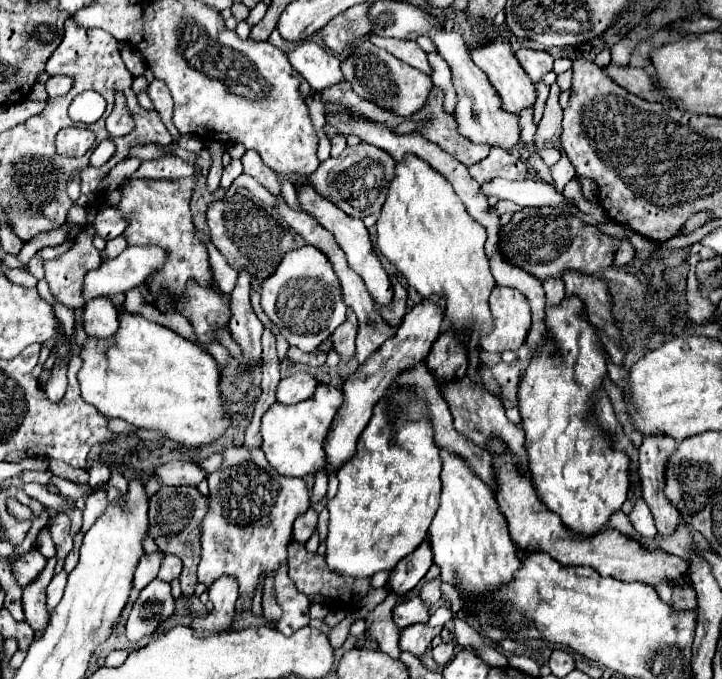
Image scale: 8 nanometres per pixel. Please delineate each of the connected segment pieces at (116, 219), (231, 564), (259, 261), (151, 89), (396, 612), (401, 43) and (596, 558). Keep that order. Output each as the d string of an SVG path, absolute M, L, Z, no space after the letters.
M113 207L99 211L93 221L93 233L105 241L119 237L125 231L125 219Z
M229 447L223 451L223 465L207 477L209 483L209 501L211 509L203 519L203 535L201 535L201 561L197 568L198 581L207 587L221 577L233 575L239 581L241 595L253 595L257 587L257 577L261 571L275 571L275 595L283 607L283 617L279 619L277 629L285 635L293 635L297 629L309 625L309 597L301 593L293 581L287 577L287 543L291 541L291 525L299 513L309 509L309 491L303 479L291 479L279 475L265 459L263 451L245 451L245 447Z
M235 193L229 199L217 199L209 203L207 209L207 225L211 229L211 241L213 245L225 255L227 263L235 269L247 269L253 277L263 281L273 273L273 269L279 265L281 257L295 249L295 237L289 231L285 231L273 215L269 215L265 209L261 209L253 199Z
M153 79L153 81L149 83L149 87L147 87L147 93L149 93L149 97L151 97L153 105L155 105L155 111L157 111L159 117L161 117L161 121L163 121L165 127L169 129L169 133L171 133L171 137L173 137L173 143L177 143L179 137L181 137L181 133L175 129L175 125L173 125L173 121L171 121L173 99L171 99L171 93L169 93L167 85L165 85L161 79Z
M421 597L403 599L393 609L393 621L399 629L405 629L413 623L427 623L429 621L429 605Z
M369 35L371 43L375 43L381 49L387 49L389 53L393 53L395 57L399 57L401 61L409 63L411 67L431 75L431 67L427 61L427 55L423 49L419 49L419 45L415 41L407 41L407 39L387 39L387 37L379 37L379 35Z
M501 457L495 459L497 475L501 477L501 493L497 493L497 503L501 507L501 513L507 517L509 533L515 545L525 553L547 553L561 565L583 565L591 567L601 577L613 577L625 583L645 583L655 585L657 581L683 581L685 577L685 559L663 553L663 551L649 551L639 545L639 541L629 539L627 535L621 535L617 529L603 529L595 535L581 535L567 529L557 513L551 513L537 497L537 491L533 483L527 477L521 477L521 473L513 473L513 461L505 465Z

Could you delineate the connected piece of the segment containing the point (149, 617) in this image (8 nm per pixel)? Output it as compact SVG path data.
M153 579L133 603L125 635L133 643L147 641L171 615L175 613L175 599L171 597L171 587L165 581Z

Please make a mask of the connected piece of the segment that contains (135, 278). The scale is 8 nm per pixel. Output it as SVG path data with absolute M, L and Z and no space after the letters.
M145 245L145 247L127 247L119 257L111 259L111 261L103 261L99 265L99 269L89 271L85 275L85 285L83 285L83 293L85 293L85 301L91 301L95 297L103 297L103 295L115 295L115 293L125 293L133 287L143 285L149 275L157 273L161 269L161 265L165 265L167 261L167 249L159 247L159 245Z

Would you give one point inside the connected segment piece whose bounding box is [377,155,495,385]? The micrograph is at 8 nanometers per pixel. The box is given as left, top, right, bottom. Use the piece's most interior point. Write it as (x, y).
(424, 231)

